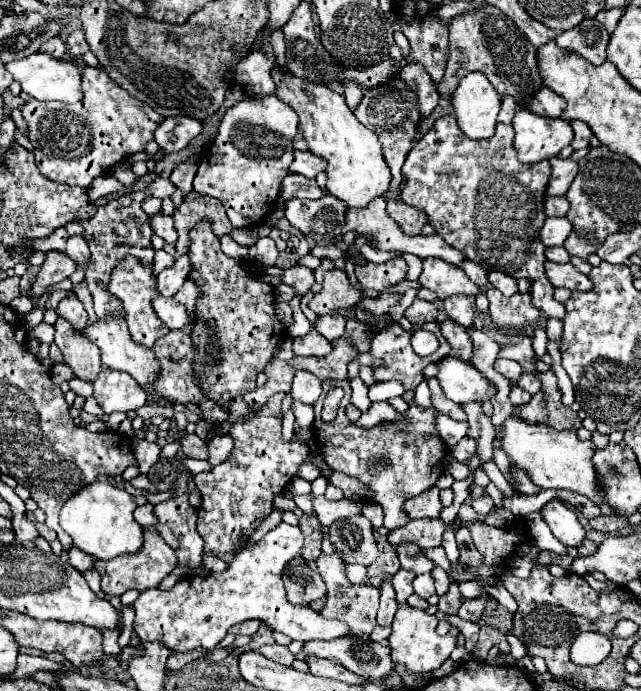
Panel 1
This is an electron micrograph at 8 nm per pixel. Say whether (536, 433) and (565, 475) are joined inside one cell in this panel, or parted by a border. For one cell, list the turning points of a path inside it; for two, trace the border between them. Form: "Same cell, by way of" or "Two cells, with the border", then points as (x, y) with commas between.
Same cell, by way of (545, 454)

